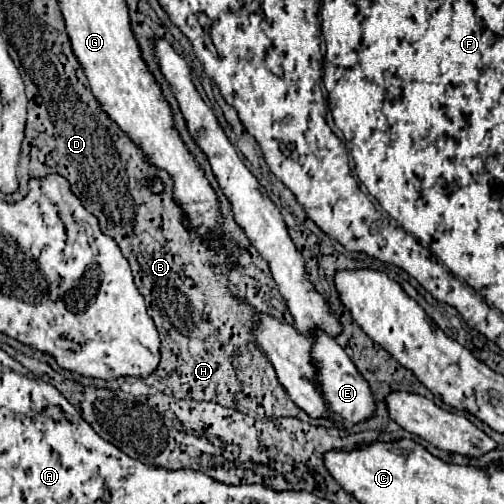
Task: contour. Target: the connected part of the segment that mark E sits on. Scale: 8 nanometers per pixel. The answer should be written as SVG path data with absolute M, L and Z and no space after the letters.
M315 331L313 335L313 361L319 367L317 377L331 413L339 415L347 423L361 423L375 415L375 397L369 383L363 379L363 375L359 375L357 367L351 363L347 353L335 343L335 339L323 335L321 331Z

